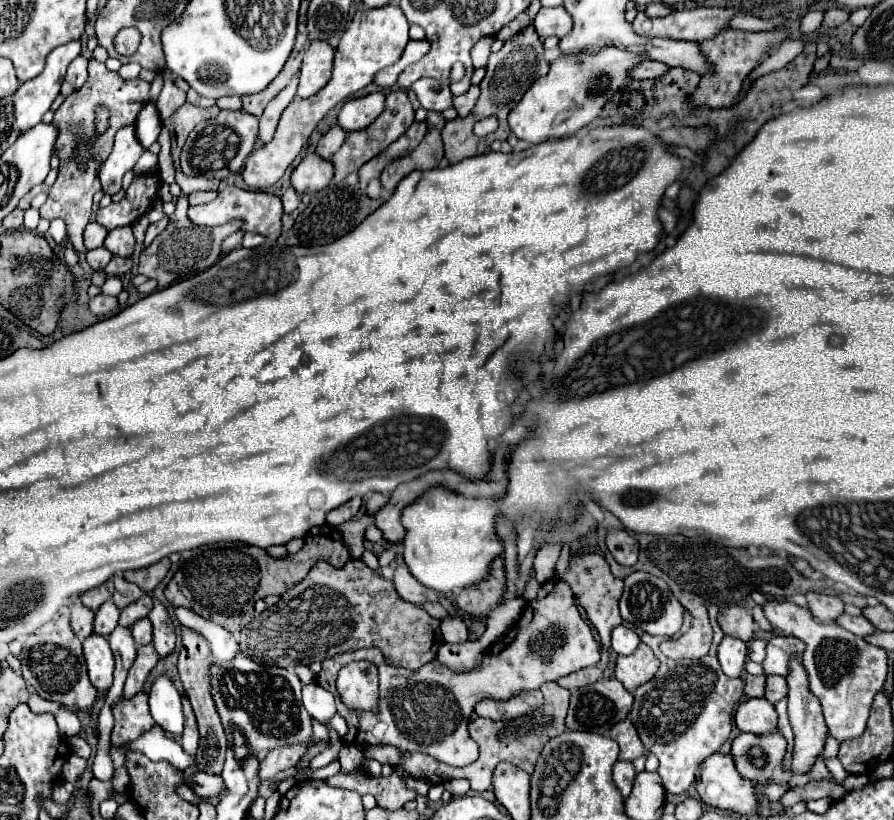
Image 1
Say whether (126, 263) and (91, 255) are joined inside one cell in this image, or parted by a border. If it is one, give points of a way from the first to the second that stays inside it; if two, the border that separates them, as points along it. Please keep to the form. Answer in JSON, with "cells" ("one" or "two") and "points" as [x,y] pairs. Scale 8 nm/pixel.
{"cells":"two","points":[[104,269],[110,263],[110,260],[112,259],[113,255]]}

